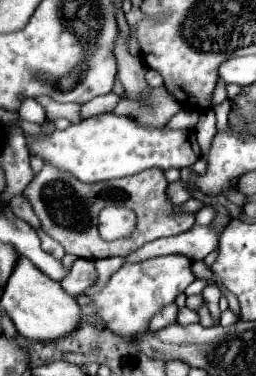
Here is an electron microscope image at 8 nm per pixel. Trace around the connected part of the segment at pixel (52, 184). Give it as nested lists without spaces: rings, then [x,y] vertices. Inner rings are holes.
[[[44,165],[42,171],[22,191],[22,195],[26,197],[26,201],[32,205],[34,213],[38,215],[42,229],[52,239],[56,239],[64,247],[66,253],[96,261],[96,259],[114,257],[114,255],[126,257],[128,253],[140,249],[148,241],[184,233],[196,223],[194,213],[178,211],[178,205],[174,205],[168,199],[166,189],[168,189],[168,181],[166,181],[162,169],[146,169],[132,177],[88,185],[68,173],[62,173],[50,165]],[[108,205],[128,207],[136,213],[138,227],[136,227],[132,239],[110,241],[110,243],[102,241],[102,237],[98,233],[98,213]]]

